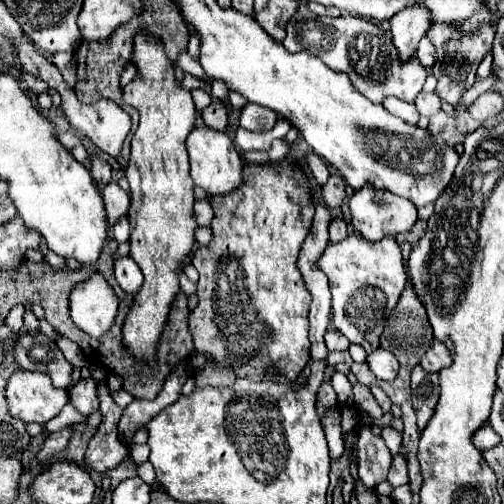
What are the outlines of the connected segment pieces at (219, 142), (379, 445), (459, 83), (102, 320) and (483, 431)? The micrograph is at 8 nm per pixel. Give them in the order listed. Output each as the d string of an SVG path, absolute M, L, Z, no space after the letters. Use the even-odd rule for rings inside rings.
M198 126L190 132L186 140L186 148L190 152L190 176L196 186L206 190L206 194L228 194L230 190L238 188L242 182L242 160L240 154L230 142L230 136L226 132L208 128L208 126Z
M368 430L360 432L358 438L358 478L368 486L376 488L380 482L386 480L388 468L392 462L392 454L386 448L380 436L374 436Z
M486 22L484 26L476 28L476 32L472 32L472 34L462 34L462 30L454 24L432 24L430 30L426 32L426 36L432 40L432 44L436 46L436 52L438 52L436 64L432 66L432 74L438 80L436 94L444 102L458 106L462 94L474 84L478 64L490 52L490 46L494 40L494 24Z
M94 272L70 292L72 322L94 338L100 338L114 324L116 312L118 296L100 272Z
M484 422L472 436L472 444L478 448L478 450L488 450L496 444L500 444L500 436L494 432L492 424L490 422Z

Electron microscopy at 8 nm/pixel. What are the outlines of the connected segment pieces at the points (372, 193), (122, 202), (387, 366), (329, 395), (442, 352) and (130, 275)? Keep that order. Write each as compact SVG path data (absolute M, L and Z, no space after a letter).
M366 182L360 190L356 190L350 196L350 214L352 214L352 226L358 230L366 240L380 240L384 236L396 236L398 232L408 232L416 222L416 206L390 190L374 188L370 182Z
M108 184L100 196L104 198L104 208L106 208L106 224L108 228L114 226L114 222L118 218L128 216L128 206L130 206L130 198L128 194L118 186L118 184Z
M378 348L376 352L372 352L368 356L368 366L378 380L394 380L398 374L396 356L388 350L382 350L382 348Z
M324 382L324 384L320 386L320 390L318 390L318 402L316 402L318 416L324 416L330 406L338 406L338 402L336 402L336 392L332 390L330 382Z
M440 340L432 342L432 346L428 348L428 352L424 354L424 358L420 362L420 366L426 372L440 372L442 368L446 368L450 364L452 364L452 354L448 352L444 342L440 342Z
M122 256L116 260L114 264L114 272L116 272L116 280L120 284L120 288L128 294L136 294L142 286L142 272L136 266L136 262L130 256Z

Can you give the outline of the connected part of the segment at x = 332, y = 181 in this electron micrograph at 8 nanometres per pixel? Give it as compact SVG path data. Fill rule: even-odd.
M332 172L328 182L322 186L322 202L324 202L324 206L330 208L330 210L338 210L342 206L344 198L346 198L344 188L346 188L344 178L340 174Z

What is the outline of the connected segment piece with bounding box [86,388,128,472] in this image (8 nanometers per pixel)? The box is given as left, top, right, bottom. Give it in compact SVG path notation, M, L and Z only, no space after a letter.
M100 388L98 394L104 394L104 404L100 410L102 422L88 444L86 464L96 472L104 472L118 466L126 458L128 448L118 438L118 422L122 418L122 408L114 402L108 388Z

